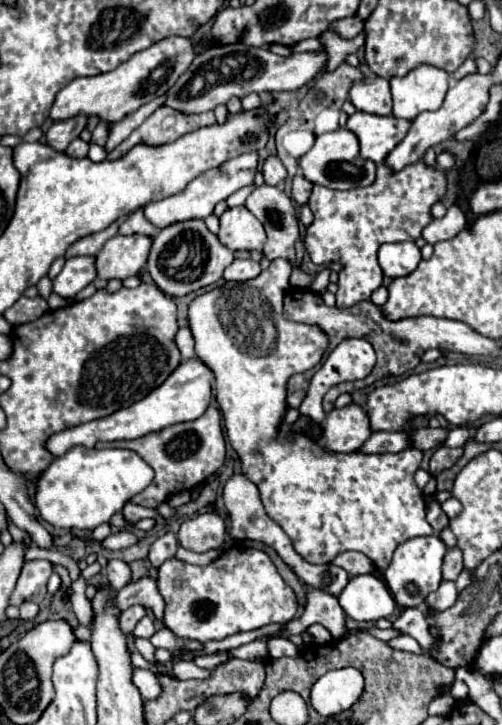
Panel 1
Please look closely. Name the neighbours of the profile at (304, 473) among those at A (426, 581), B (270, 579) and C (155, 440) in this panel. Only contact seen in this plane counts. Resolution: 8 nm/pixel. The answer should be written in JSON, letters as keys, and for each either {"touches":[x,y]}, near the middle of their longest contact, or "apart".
{"A":{"touches":[401,543]},"B":"apart","C":{"touches":[221,417]}}

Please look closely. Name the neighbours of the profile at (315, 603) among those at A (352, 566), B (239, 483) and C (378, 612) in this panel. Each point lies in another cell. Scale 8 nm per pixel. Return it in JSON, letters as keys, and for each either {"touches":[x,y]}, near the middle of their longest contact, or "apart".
{"A":"apart","B":{"touches":[323,590]},"C":{"touches":[341,607]}}

